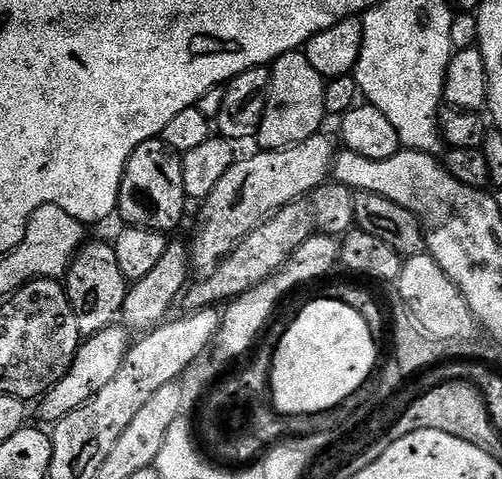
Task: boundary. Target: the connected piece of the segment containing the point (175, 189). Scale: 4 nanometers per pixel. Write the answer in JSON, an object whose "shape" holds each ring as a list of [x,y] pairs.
{"shape":[[[162,140],[143,142],[125,164],[119,185],[118,217],[123,217],[127,226],[172,232],[178,228],[187,205],[189,199],[183,184],[182,157]]]}

